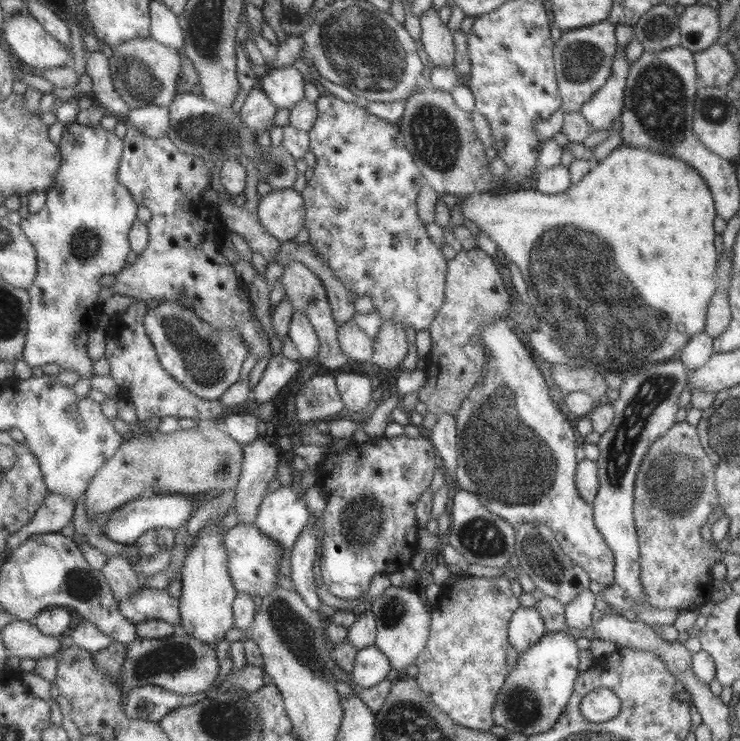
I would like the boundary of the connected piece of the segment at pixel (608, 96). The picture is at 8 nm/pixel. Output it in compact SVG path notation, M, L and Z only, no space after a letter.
M619 46L612 61L612 74L595 96L581 106L581 113L590 123L592 131L611 130L612 122L623 111L631 65L628 63L625 50L626 48Z

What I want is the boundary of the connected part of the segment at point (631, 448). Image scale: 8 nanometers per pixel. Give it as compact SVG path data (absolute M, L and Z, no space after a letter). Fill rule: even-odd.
M680 358L662 363L650 363L638 374L623 380L619 397L613 402L615 417L612 426L601 434L597 465L599 466L599 491L593 505L597 529L615 556L615 583L638 601L642 608L650 607L640 580L640 551L633 513L634 489L638 469L649 452L650 445L666 434L680 410L678 398L687 386L687 368Z

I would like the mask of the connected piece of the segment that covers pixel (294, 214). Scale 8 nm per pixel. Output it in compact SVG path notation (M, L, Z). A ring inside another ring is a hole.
M294 188L272 190L261 198L258 214L270 234L283 243L294 241L307 226L307 201Z

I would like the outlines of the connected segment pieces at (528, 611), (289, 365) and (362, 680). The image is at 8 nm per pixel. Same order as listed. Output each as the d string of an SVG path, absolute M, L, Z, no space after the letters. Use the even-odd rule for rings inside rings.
M519 606L510 619L509 643L517 653L526 653L547 632L536 607Z
M282 354L275 355L254 390L256 400L259 403L272 402L294 380L300 368L302 364L298 359L292 360Z
M377 645L360 650L357 660L356 669L352 673L353 680L366 689L378 687L380 682L388 678L392 672L393 664L388 655Z

